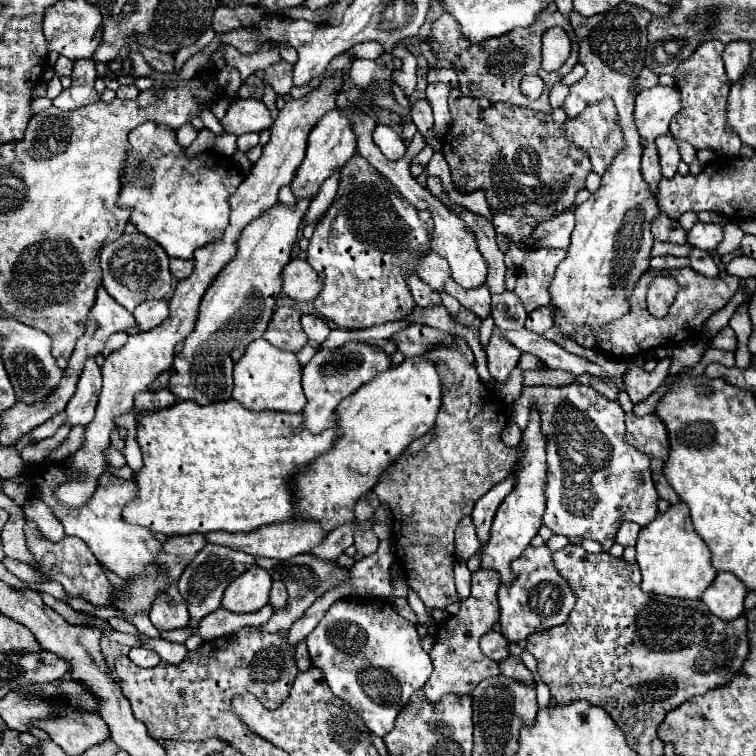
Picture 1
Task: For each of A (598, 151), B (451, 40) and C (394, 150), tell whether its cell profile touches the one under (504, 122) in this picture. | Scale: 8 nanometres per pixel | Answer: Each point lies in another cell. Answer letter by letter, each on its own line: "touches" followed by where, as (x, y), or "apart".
A: touches (576, 146)
B: touches (485, 97)
C: apart

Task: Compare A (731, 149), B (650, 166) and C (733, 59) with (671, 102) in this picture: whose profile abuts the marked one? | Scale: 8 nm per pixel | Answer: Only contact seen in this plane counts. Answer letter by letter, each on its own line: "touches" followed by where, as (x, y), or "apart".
A: touches (681, 105)
B: touches (648, 140)
C: apart

